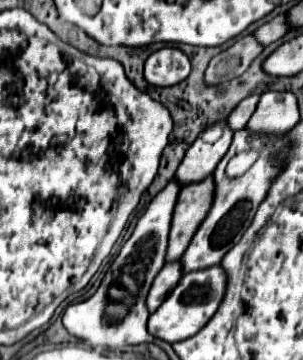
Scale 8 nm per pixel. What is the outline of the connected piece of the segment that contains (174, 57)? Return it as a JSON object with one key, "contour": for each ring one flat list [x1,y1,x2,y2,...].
{"contour":[[163,47,145,61,145,79,157,87,181,83,191,71,189,57,177,47]]}

